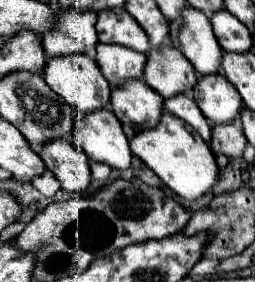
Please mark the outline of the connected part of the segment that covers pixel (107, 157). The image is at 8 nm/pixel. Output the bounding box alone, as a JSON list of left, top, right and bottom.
[78,111,132,171]

